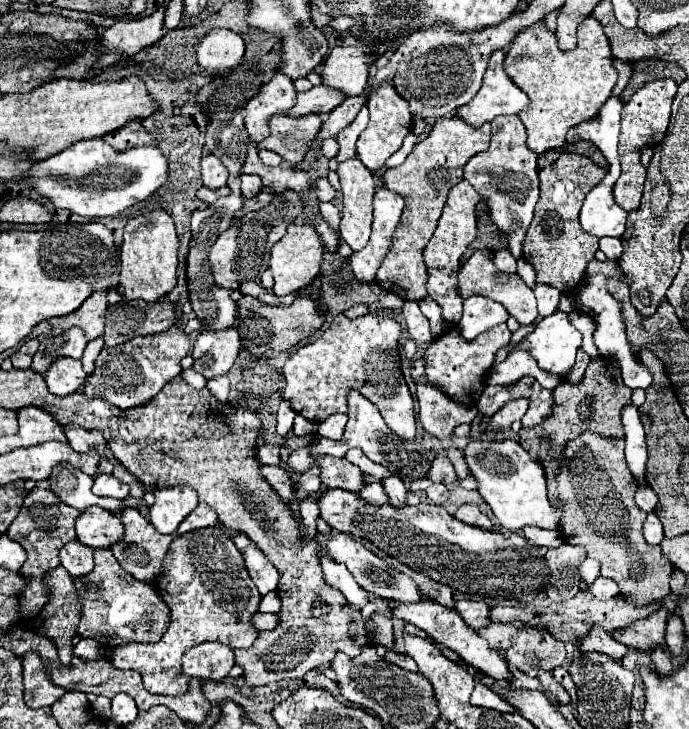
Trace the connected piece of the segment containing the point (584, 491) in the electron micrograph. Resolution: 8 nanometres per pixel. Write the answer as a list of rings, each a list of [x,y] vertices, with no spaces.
[[[586,432],[568,442],[568,450],[564,450],[560,464],[548,456],[548,444],[540,446],[540,458],[544,458],[546,466],[552,466],[546,468],[546,472],[556,472],[550,494],[552,504],[562,510],[558,530],[564,542],[582,546],[586,558],[598,560],[600,576],[612,578],[620,586],[620,598],[626,602],[648,606],[668,596],[672,566],[662,558],[662,548],[650,546],[642,536],[646,512],[634,504],[636,480],[624,460],[624,438],[602,438]]]

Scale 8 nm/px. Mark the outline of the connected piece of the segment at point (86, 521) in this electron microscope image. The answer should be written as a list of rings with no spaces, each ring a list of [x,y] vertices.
[[[100,506],[86,508],[76,518],[76,536],[86,546],[110,548],[110,544],[114,544],[116,538],[122,538],[122,534],[124,526],[120,522],[120,516]]]

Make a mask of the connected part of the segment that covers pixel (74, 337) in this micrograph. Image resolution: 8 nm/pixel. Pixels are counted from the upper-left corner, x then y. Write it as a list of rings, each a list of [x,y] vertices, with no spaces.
[[[78,328],[70,330],[52,330],[42,342],[38,352],[32,358],[32,370],[38,374],[46,374],[50,364],[56,358],[82,358],[88,340]]]

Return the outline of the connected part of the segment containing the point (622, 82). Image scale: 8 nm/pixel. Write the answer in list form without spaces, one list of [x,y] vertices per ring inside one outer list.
[[[616,60],[616,62],[614,62],[614,68],[618,70],[618,82],[616,82],[616,86],[614,86],[612,96],[620,96],[620,92],[622,92],[622,90],[626,88],[626,84],[628,84],[630,66],[628,66],[626,62],[622,62],[622,60]]]

